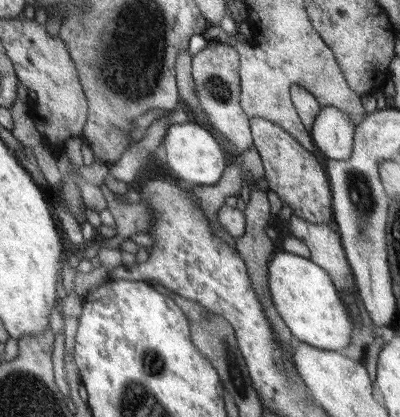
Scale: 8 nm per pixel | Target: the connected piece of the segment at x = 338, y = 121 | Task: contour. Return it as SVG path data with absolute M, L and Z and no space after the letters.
M320 106L309 130L314 147L327 159L345 161L354 145L354 124L335 106Z

